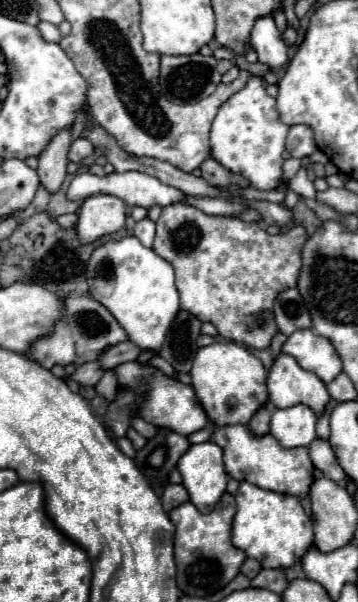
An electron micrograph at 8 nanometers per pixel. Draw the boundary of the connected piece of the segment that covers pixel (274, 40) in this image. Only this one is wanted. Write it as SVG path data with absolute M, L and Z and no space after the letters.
M260 17L260 21L256 21L252 29L252 49L256 49L260 63L268 65L272 71L282 69L288 63L288 47L272 17Z

